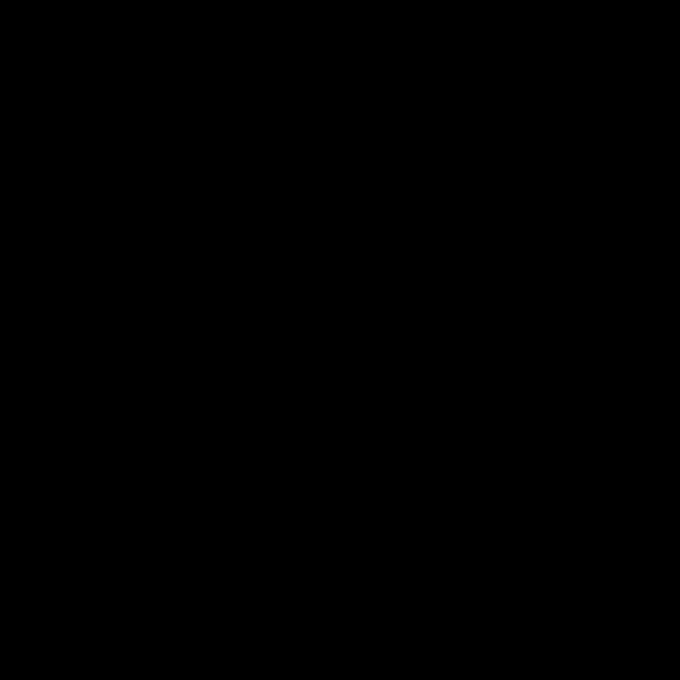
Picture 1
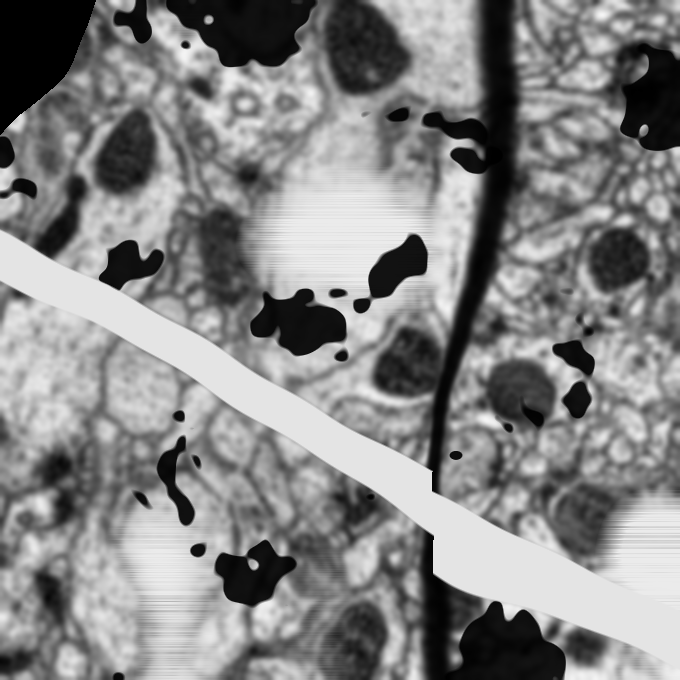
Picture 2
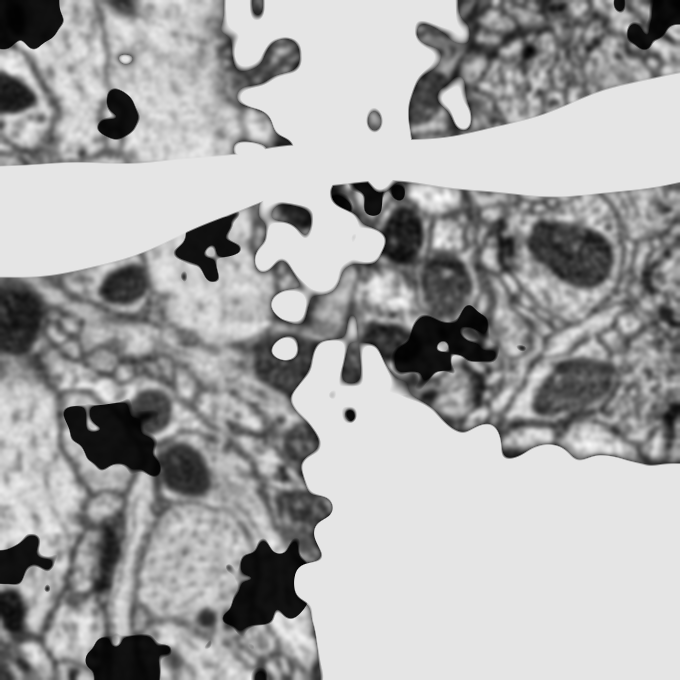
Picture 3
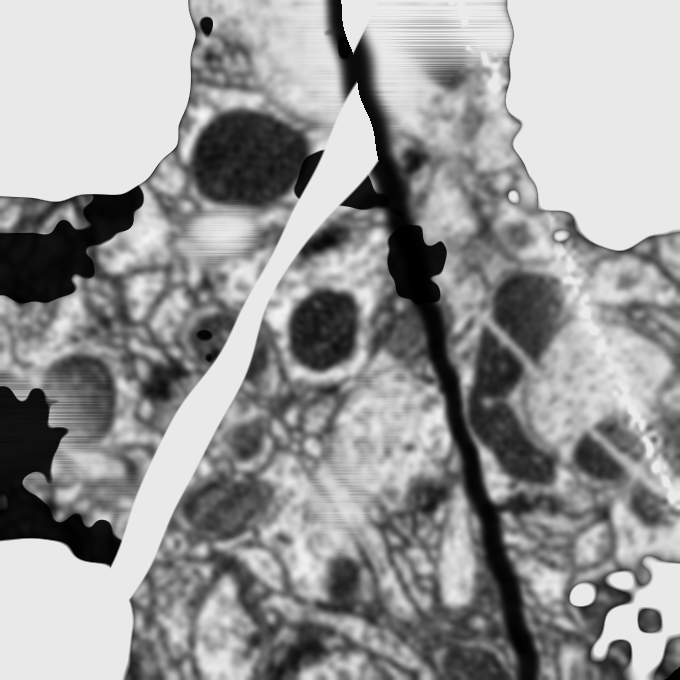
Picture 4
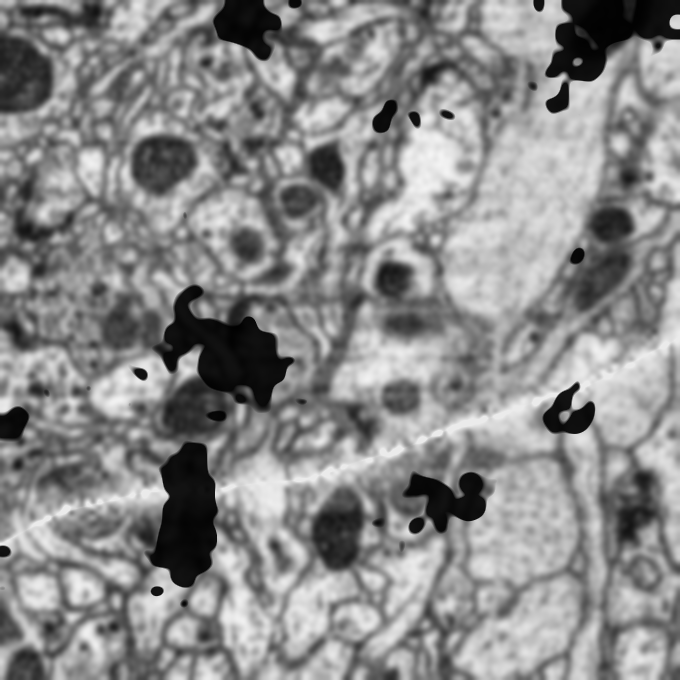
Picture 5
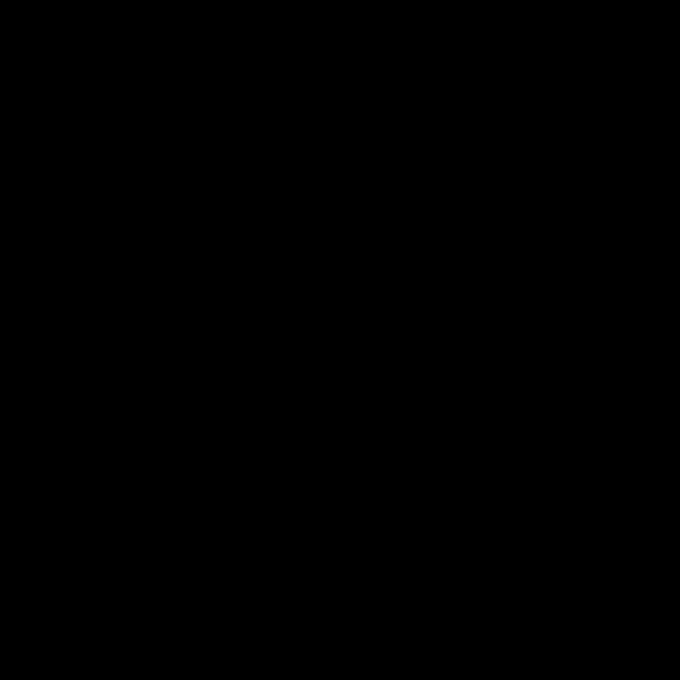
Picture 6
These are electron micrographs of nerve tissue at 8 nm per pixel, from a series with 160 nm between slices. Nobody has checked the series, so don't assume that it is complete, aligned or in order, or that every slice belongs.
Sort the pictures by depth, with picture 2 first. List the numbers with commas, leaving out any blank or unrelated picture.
2, 5, 3, 4

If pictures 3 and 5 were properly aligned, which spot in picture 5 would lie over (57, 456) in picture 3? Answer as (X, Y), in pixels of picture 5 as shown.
(676, 413)

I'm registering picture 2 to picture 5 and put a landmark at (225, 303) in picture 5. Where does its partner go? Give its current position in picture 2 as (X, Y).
(511, 452)

